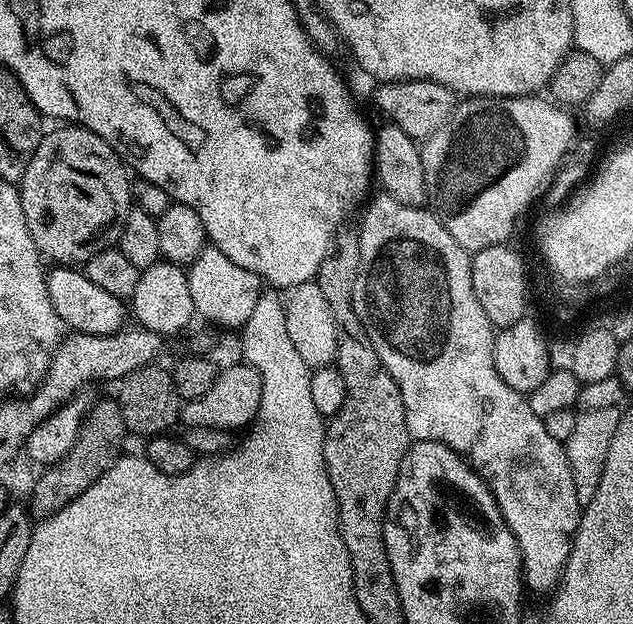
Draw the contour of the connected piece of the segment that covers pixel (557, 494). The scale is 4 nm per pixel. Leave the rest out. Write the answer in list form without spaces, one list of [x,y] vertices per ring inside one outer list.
[[[384,191],[378,192],[378,194],[377,198],[374,196],[364,206],[364,209],[366,208],[365,218],[362,219],[361,225],[359,224],[359,275],[353,292],[353,304],[371,343],[375,343],[375,351],[379,351],[379,359],[383,359],[383,367],[387,367],[391,379],[395,379],[395,383],[399,387],[399,395],[403,395],[407,431],[411,434],[413,441],[444,441],[447,447],[458,450],[461,456],[472,465],[473,470],[480,477],[485,478],[485,484],[493,490],[493,498],[497,500],[497,506],[511,531],[511,535],[517,537],[521,548],[524,588],[528,592],[530,589],[533,593],[552,594],[559,584],[561,572],[565,570],[565,559],[573,546],[573,534],[577,524],[581,521],[582,510],[579,500],[574,496],[571,467],[566,465],[564,448],[559,447],[558,442],[550,441],[547,427],[542,418],[533,416],[533,412],[527,407],[526,398],[502,385],[499,371],[493,369],[495,327],[491,322],[485,320],[483,307],[477,305],[475,291],[470,286],[470,258],[463,255],[459,243],[455,243],[451,239],[451,235],[445,232],[444,227],[440,225],[436,216],[431,215],[428,208],[399,203],[390,193]]]

